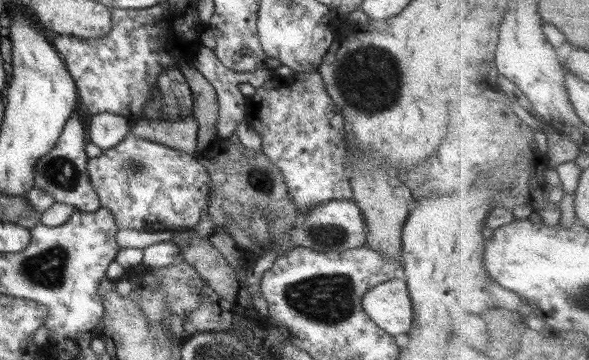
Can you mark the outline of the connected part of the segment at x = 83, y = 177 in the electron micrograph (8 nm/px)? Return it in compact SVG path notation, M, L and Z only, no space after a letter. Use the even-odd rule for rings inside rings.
M75 112L65 123L57 145L37 161L33 184L35 184L35 188L49 192L57 203L65 203L83 212L93 213L102 207L99 202L99 194L87 174L87 161L89 161L89 156L85 152L87 141L89 141L87 123L81 115Z

